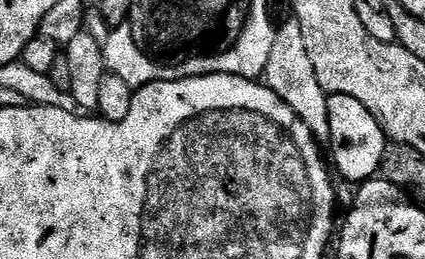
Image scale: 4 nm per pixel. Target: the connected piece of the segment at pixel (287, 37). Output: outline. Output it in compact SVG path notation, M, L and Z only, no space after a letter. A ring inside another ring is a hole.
M291 21L277 28L274 33L274 44L272 54L268 56L268 65L264 82L267 87L286 102L296 117L308 125L308 129L313 133L314 138L319 141L329 140L330 130L328 129L328 98L322 90L320 81L316 81L316 69L312 69L312 57L308 57L308 45L302 32L302 24Z

